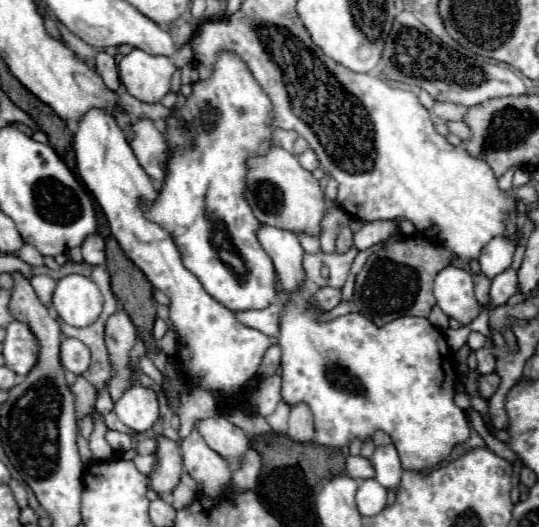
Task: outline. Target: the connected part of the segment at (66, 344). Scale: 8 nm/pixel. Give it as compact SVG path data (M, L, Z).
M64 339L60 347L60 359L66 371L82 375L90 365L90 349L78 339Z

